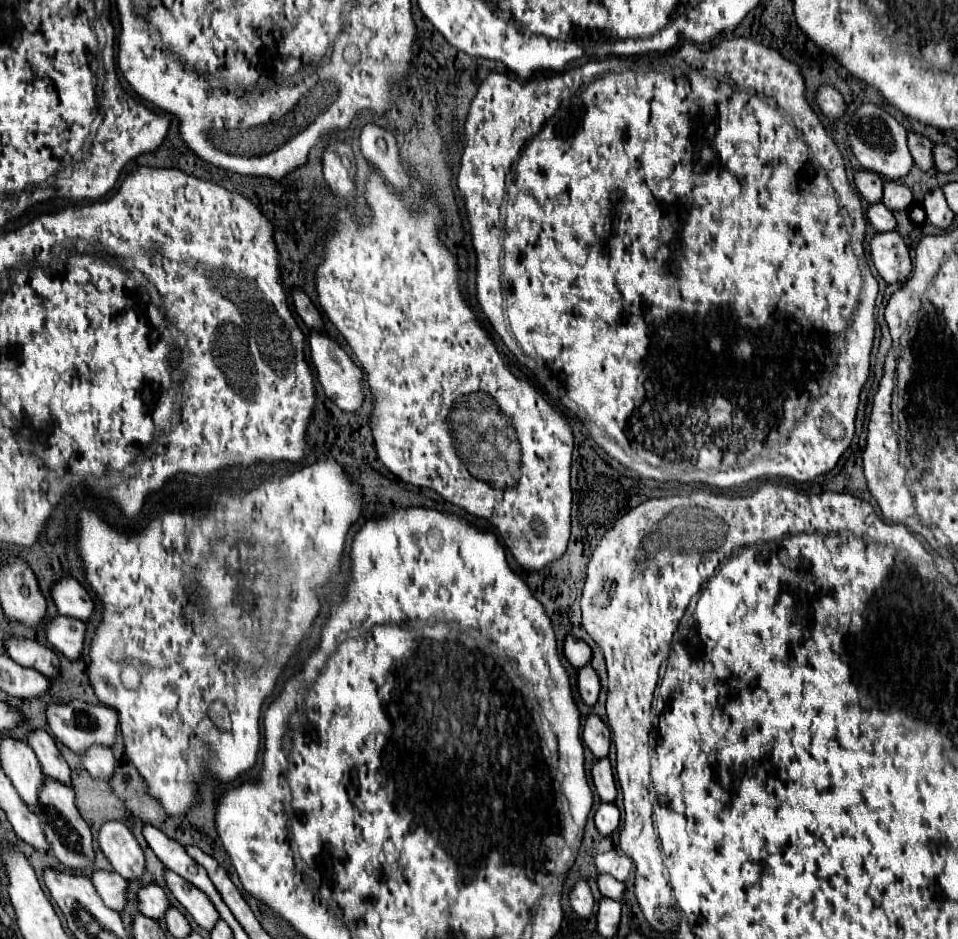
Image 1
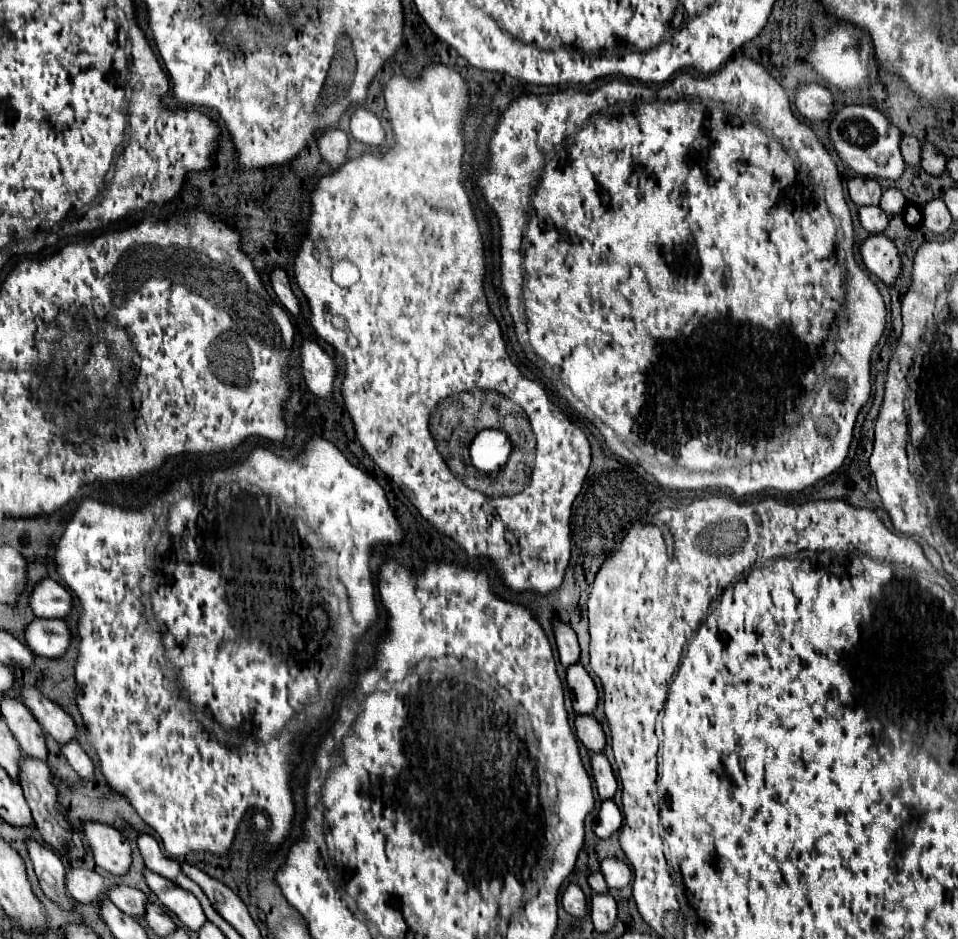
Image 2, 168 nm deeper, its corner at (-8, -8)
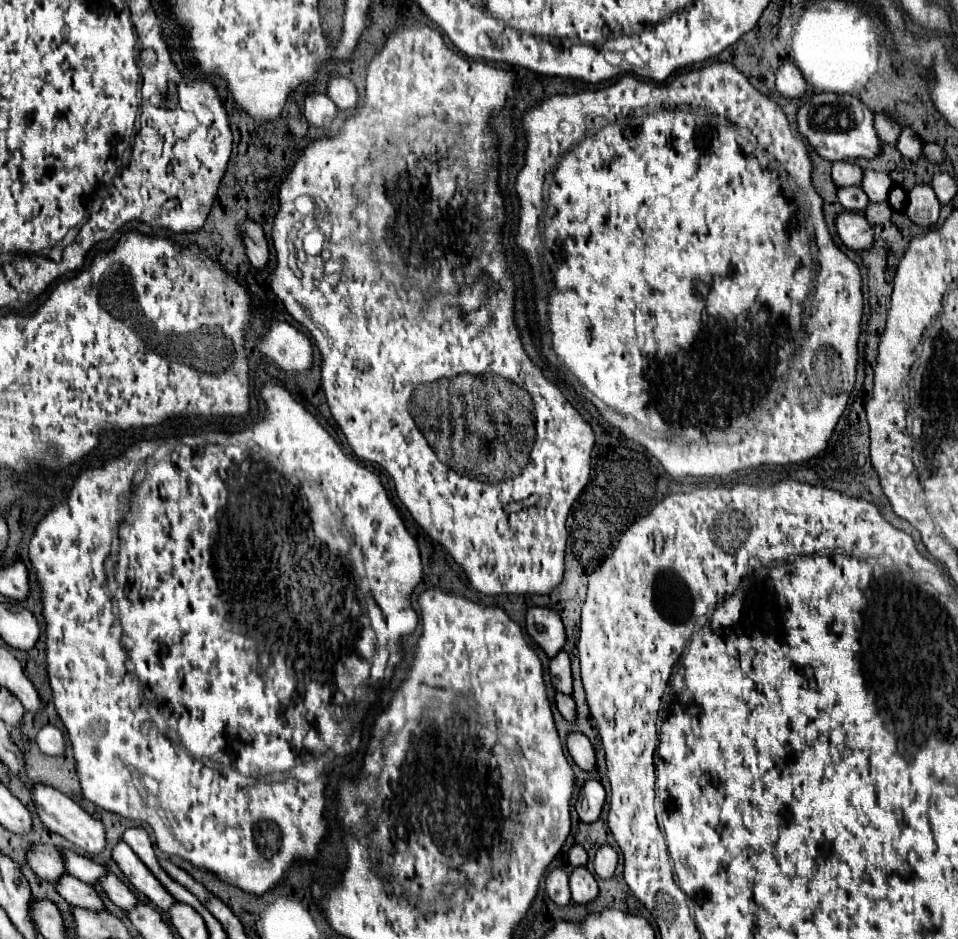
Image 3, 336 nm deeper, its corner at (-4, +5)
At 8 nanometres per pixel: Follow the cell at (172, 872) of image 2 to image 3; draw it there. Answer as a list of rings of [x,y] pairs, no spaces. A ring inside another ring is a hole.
[[[132,826],[124,832],[122,840],[134,850],[134,854],[148,866],[148,870],[158,878],[158,880],[172,880],[168,876],[168,872],[164,872],[164,868],[158,864],[158,858],[154,854],[154,848],[152,848],[152,840],[148,836],[148,832],[140,826]]]

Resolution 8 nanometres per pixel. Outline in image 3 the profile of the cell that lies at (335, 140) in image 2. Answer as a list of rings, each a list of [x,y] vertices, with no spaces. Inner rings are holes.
[[[308,94],[306,96],[304,116],[312,126],[322,128],[326,124],[326,120],[334,120],[336,118],[336,112],[338,110],[336,110],[334,102],[326,94]]]

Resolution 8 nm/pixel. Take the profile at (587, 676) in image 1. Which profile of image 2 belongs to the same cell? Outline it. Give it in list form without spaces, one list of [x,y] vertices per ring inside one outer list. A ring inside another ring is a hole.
[[[574,663],[566,669],[566,683],[572,695],[572,707],[576,713],[582,715],[590,715],[596,709],[596,701],[598,701],[598,691],[596,685],[592,681],[592,677],[588,675],[588,671],[580,665]]]

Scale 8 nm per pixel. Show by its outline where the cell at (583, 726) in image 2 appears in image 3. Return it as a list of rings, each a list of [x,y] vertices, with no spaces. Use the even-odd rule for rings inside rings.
[[[556,694],[556,706],[560,710],[560,714],[568,720],[568,722],[576,722],[578,720],[578,712],[576,712],[576,702],[572,696],[564,696],[564,694]]]

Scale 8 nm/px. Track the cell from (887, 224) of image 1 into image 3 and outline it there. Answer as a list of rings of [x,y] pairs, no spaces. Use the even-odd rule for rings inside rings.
[[[848,186],[848,188],[840,188],[838,190],[838,200],[842,202],[842,206],[850,212],[862,212],[866,210],[866,206],[870,204],[866,192],[860,186]]]

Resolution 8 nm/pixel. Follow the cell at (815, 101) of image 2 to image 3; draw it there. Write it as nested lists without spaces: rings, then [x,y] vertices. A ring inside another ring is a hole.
[[[786,62],[776,72],[776,88],[786,98],[802,98],[806,94],[806,80],[794,64]]]

